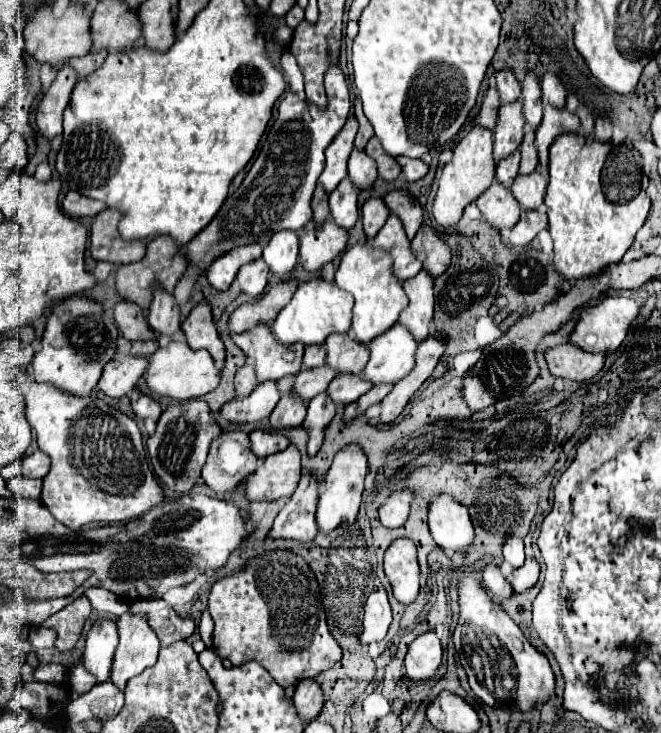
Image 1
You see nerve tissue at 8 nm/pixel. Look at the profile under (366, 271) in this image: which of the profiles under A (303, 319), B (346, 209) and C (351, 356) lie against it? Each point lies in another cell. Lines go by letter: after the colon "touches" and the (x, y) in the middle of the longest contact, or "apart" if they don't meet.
A: touches (352, 305)
B: apart
C: touches (355, 340)

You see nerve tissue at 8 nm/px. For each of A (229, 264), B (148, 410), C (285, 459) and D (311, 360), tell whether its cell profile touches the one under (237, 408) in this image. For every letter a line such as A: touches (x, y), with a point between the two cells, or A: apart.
A: apart
B: apart
C: apart
D: apart

